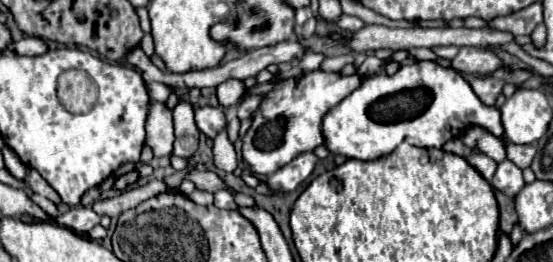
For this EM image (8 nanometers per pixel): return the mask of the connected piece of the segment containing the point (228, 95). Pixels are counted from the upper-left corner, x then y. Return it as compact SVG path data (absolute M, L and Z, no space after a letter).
M228 79L228 81L224 81L224 83L220 83L216 87L216 97L218 97L220 105L226 107L226 109L236 107L240 103L240 99L242 99L244 93L246 93L246 87L238 79Z

